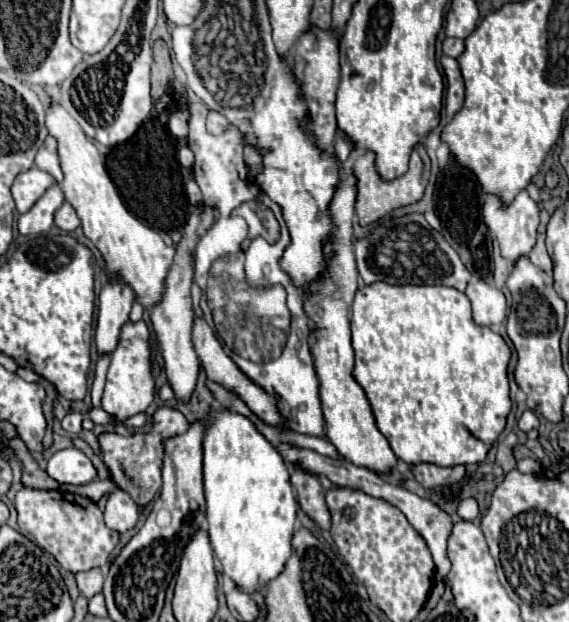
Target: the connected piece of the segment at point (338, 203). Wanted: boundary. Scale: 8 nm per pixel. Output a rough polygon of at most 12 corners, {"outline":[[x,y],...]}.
{"outline":[[355,177],[331,201],[329,265],[311,283],[325,435],[351,463],[397,457],[353,377]]}

